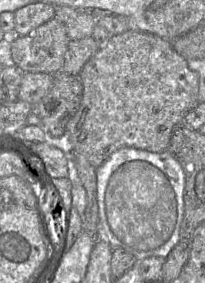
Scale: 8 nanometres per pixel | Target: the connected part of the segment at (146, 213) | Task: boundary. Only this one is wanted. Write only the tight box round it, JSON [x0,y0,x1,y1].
[96,147,186,260]

